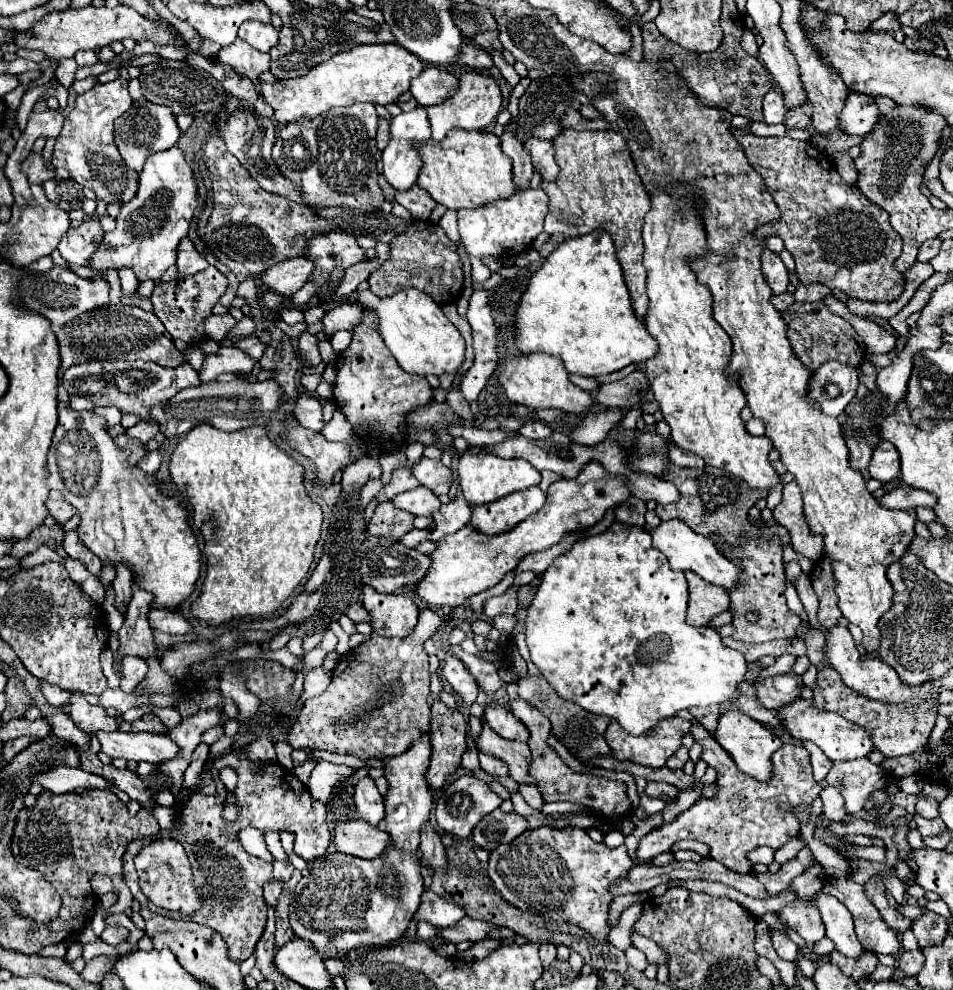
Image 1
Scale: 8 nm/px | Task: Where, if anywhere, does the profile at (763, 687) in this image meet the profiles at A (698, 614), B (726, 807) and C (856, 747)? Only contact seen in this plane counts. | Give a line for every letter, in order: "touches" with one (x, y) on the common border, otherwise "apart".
A: apart
B: apart
C: touches (788, 702)

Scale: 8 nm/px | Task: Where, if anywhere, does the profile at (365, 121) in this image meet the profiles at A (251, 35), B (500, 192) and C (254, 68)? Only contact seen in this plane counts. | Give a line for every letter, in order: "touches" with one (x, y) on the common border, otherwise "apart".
A: apart
B: apart
C: apart

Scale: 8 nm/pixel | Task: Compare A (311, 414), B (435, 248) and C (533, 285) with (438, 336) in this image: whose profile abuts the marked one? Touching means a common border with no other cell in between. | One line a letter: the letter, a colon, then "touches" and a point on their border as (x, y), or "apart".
A: apart
B: touches (406, 288)
C: apart

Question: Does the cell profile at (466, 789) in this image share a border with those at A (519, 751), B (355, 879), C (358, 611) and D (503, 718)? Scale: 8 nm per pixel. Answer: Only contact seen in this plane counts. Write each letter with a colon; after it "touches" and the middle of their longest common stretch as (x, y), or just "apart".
A: apart
B: touches (432, 808)
C: apart
D: apart

